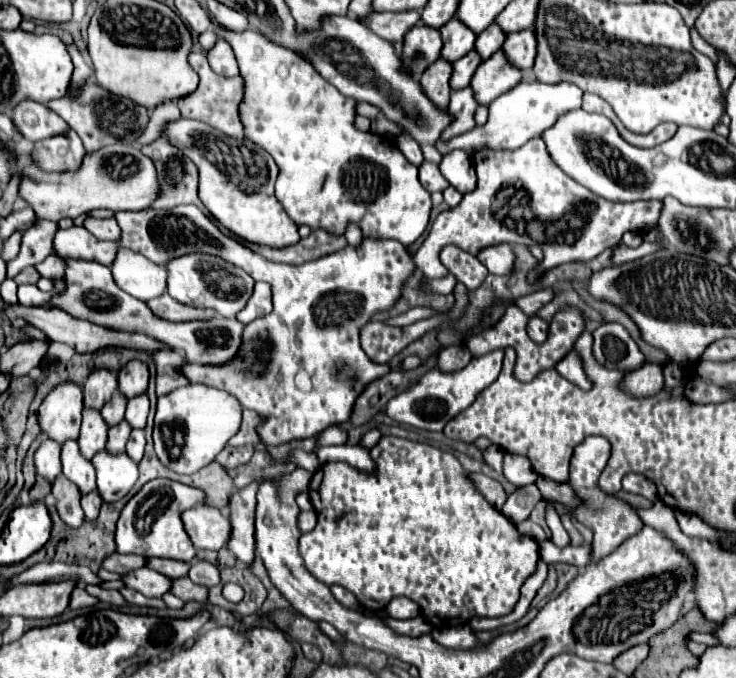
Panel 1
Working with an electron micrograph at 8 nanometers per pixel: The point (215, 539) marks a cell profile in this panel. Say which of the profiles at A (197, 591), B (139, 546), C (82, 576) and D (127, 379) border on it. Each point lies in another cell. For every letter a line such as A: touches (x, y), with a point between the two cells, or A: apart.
A: apart
B: touches (183, 524)
C: apart
D: apart

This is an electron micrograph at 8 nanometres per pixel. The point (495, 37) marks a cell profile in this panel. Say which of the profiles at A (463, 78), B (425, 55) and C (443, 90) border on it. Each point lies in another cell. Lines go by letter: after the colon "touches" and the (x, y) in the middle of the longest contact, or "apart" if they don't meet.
A: touches (477, 54)
B: apart
C: apart

